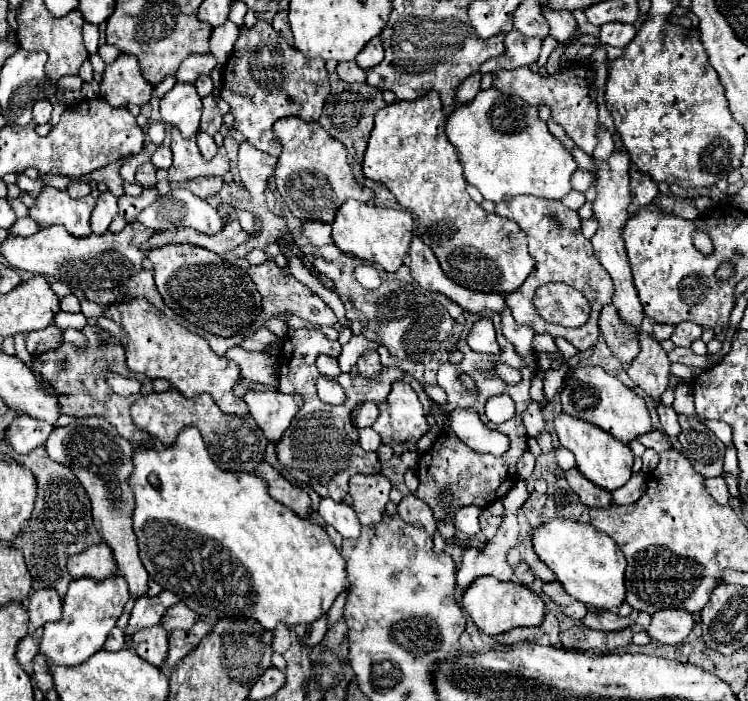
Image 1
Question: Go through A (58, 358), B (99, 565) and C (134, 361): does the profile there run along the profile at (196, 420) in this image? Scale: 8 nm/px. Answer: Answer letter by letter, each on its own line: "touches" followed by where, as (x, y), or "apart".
A: touches (132, 419)
B: apart
C: touches (212, 398)

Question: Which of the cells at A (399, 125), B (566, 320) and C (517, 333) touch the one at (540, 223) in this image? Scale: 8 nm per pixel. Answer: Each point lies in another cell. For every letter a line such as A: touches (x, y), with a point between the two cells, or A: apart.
A: touches (527, 248)
B: touches (557, 324)
C: touches (518, 321)

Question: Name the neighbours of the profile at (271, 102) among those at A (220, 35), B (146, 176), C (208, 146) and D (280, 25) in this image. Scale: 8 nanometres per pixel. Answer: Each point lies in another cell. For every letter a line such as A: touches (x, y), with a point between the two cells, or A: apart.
A: touches (233, 47)
B: apart
C: apart
D: touches (280, 35)

